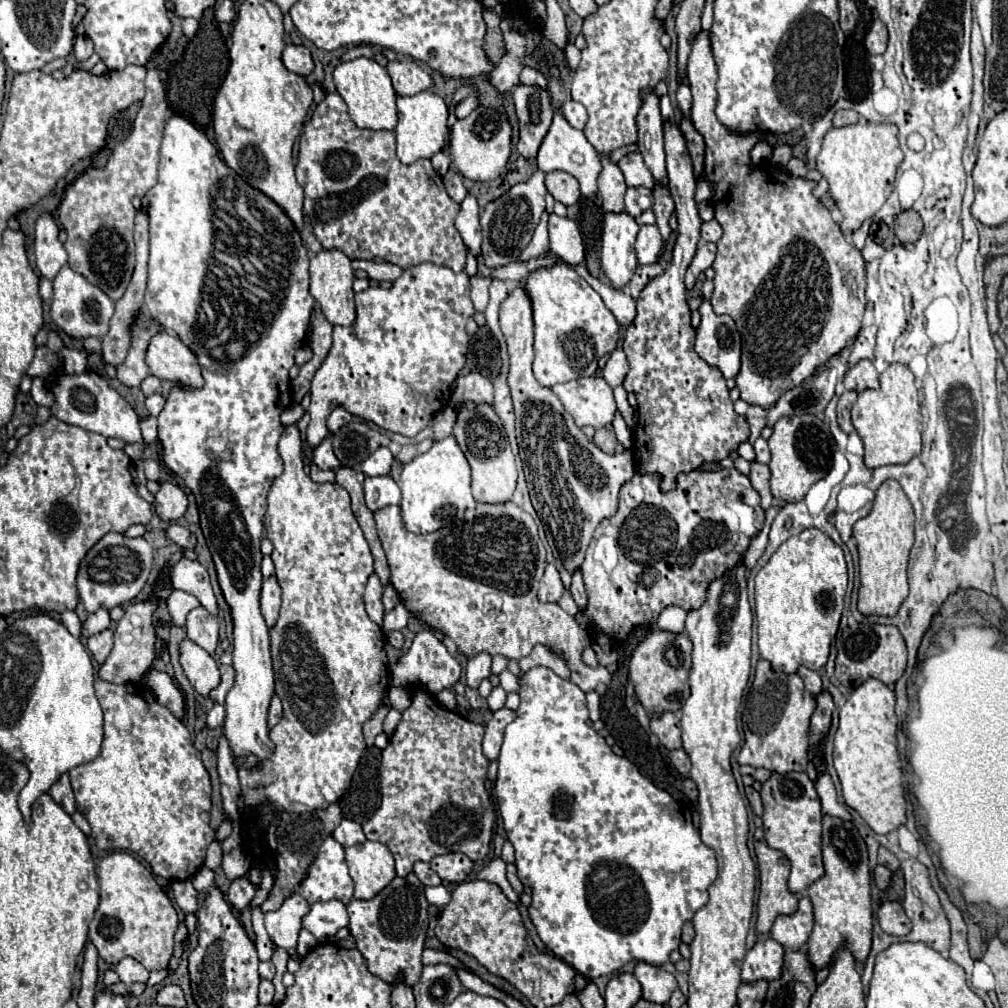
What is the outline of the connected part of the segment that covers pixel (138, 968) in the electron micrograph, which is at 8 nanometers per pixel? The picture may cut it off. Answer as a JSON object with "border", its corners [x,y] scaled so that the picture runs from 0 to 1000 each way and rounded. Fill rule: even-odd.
{"border":[[[124,950],[114,958],[114,964],[118,966],[120,974],[130,976],[130,974],[146,974],[148,970],[148,962],[140,956],[136,956],[136,952],[132,950]]]}

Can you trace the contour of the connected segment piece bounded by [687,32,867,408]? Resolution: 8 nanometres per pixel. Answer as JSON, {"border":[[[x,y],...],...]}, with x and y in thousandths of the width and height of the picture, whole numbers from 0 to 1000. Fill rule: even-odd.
{"border":[[[695,32],[688,44],[682,77],[688,93],[686,121],[699,137],[699,177],[707,187],[703,200],[717,226],[707,260],[709,288],[703,300],[709,312],[725,313],[737,331],[735,367],[731,371],[735,397],[763,405],[779,387],[789,385],[811,363],[832,351],[840,343],[840,335],[848,335],[854,327],[860,302],[858,260],[854,250],[838,238],[824,210],[807,194],[805,188],[811,181],[765,167],[759,179],[743,187],[735,185],[735,177],[747,173],[743,151],[753,141],[753,133],[735,133],[711,119],[711,67],[701,32]],[[721,167],[729,167],[733,179],[727,181]]]}

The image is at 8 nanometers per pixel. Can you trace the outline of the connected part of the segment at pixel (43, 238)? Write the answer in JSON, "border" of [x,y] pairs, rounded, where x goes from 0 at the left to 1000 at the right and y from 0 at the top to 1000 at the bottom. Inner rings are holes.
{"border":[[[51,210],[41,212],[35,222],[35,256],[37,268],[47,278],[53,278],[61,264],[66,262],[66,250],[59,240],[59,224],[55,222]]]}

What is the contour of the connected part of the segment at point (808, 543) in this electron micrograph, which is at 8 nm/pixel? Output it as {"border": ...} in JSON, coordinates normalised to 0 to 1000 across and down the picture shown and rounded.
{"border":[[[801,524],[791,532],[779,536],[765,556],[749,571],[749,611],[751,611],[751,639],[755,653],[765,657],[771,667],[789,667],[793,661],[813,665],[820,659],[824,637],[830,629],[836,593],[840,585],[840,560],[832,540],[811,524]]]}

